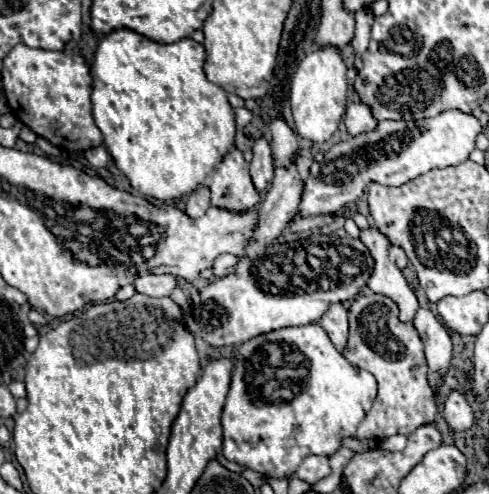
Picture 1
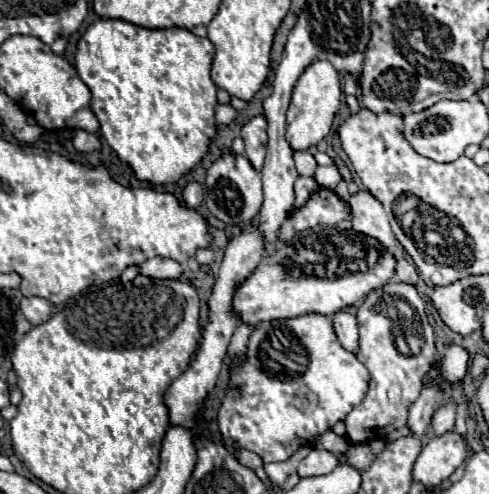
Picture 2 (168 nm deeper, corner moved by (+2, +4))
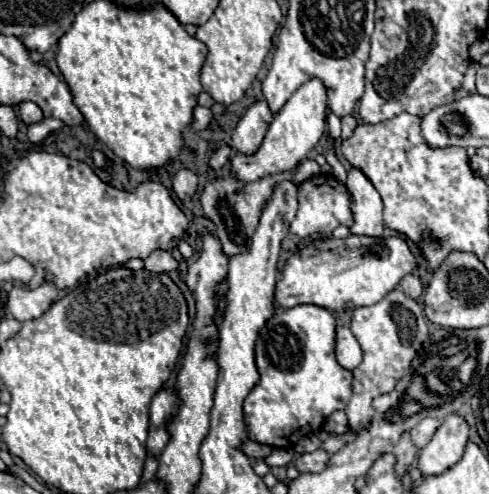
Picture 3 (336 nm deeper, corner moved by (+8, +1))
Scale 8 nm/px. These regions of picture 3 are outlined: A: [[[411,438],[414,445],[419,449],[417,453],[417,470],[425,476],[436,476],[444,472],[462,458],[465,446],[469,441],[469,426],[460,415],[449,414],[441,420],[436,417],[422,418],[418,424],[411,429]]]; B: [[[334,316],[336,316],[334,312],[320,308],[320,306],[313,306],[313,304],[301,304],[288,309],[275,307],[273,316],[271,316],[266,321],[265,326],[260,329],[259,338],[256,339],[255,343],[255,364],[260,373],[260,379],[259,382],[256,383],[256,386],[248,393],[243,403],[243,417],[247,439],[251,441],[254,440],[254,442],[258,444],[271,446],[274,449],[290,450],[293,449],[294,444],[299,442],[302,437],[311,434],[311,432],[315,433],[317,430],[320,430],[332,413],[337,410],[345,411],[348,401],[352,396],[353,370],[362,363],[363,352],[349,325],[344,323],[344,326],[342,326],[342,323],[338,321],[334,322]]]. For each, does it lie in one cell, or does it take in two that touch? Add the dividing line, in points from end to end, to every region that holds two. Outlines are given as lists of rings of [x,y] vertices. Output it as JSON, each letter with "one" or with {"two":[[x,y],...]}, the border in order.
{"A":{"two":[[442,420],[431,438],[419,449]]},"B":{"two":[[338,322],[334,328],[335,359],[343,367],[352,371]]}}

